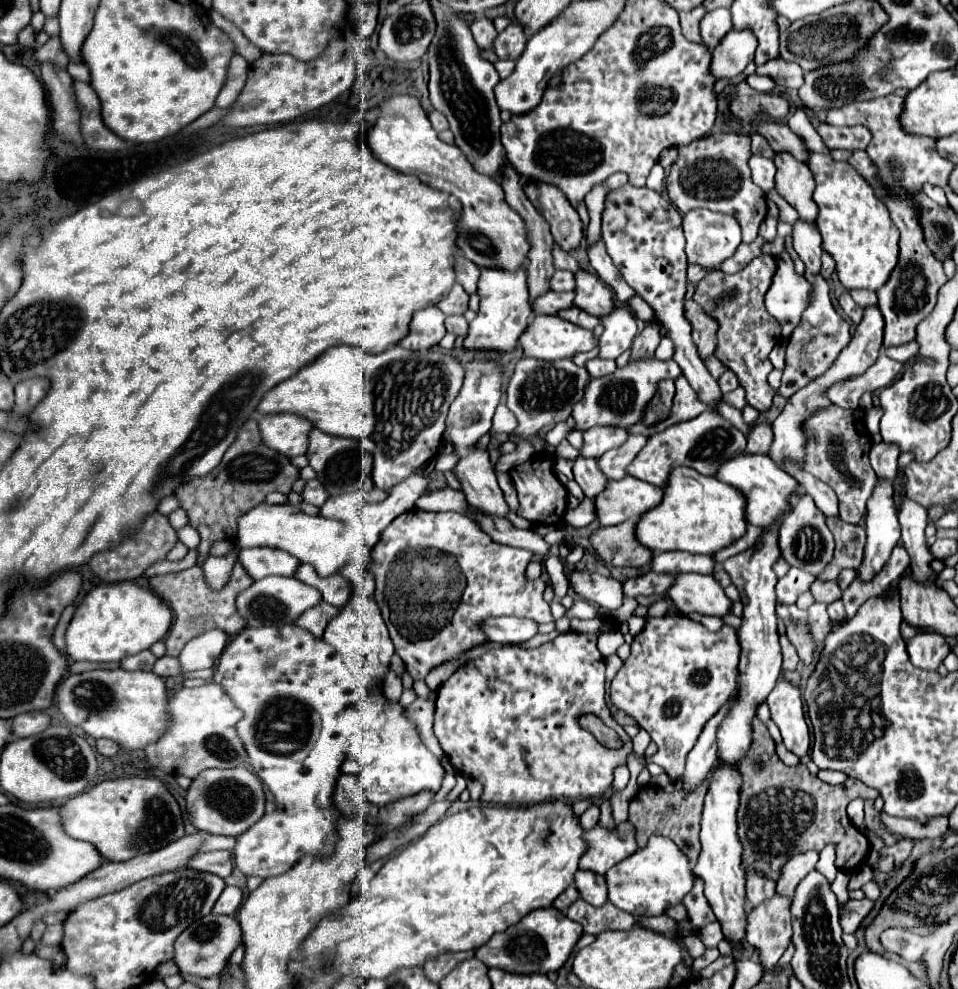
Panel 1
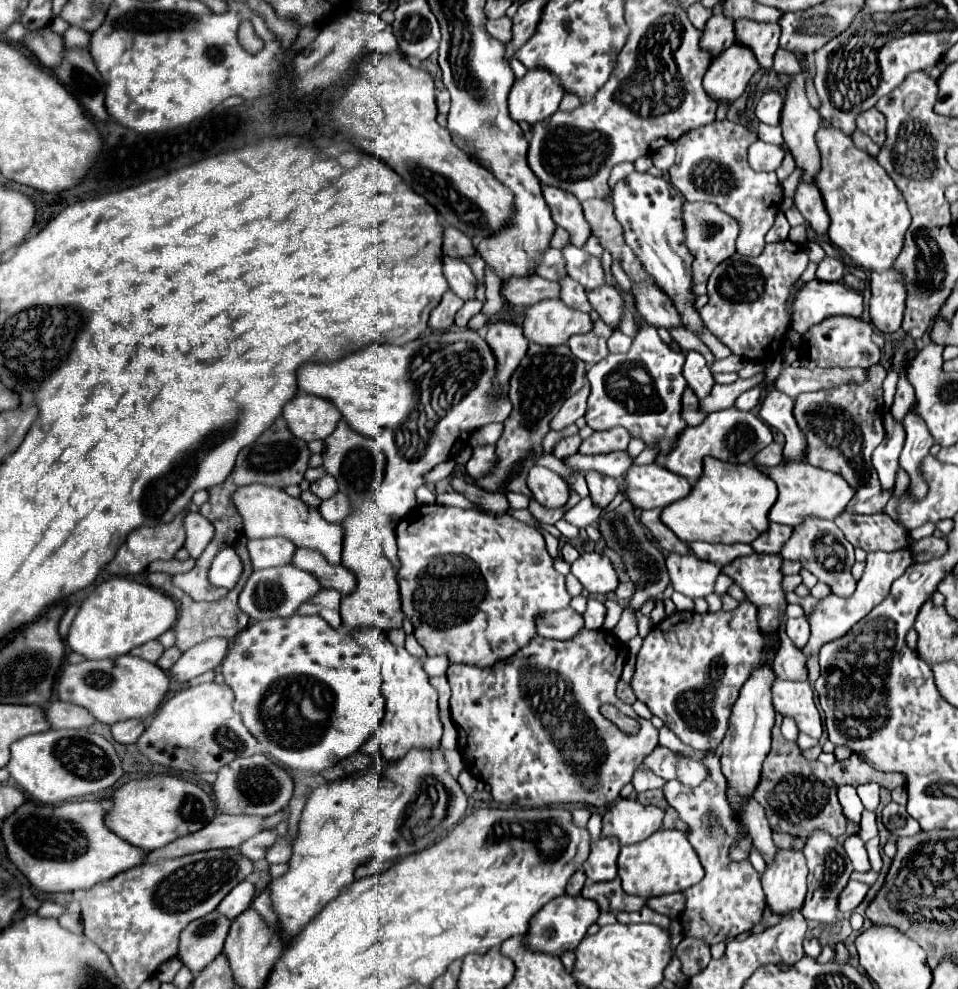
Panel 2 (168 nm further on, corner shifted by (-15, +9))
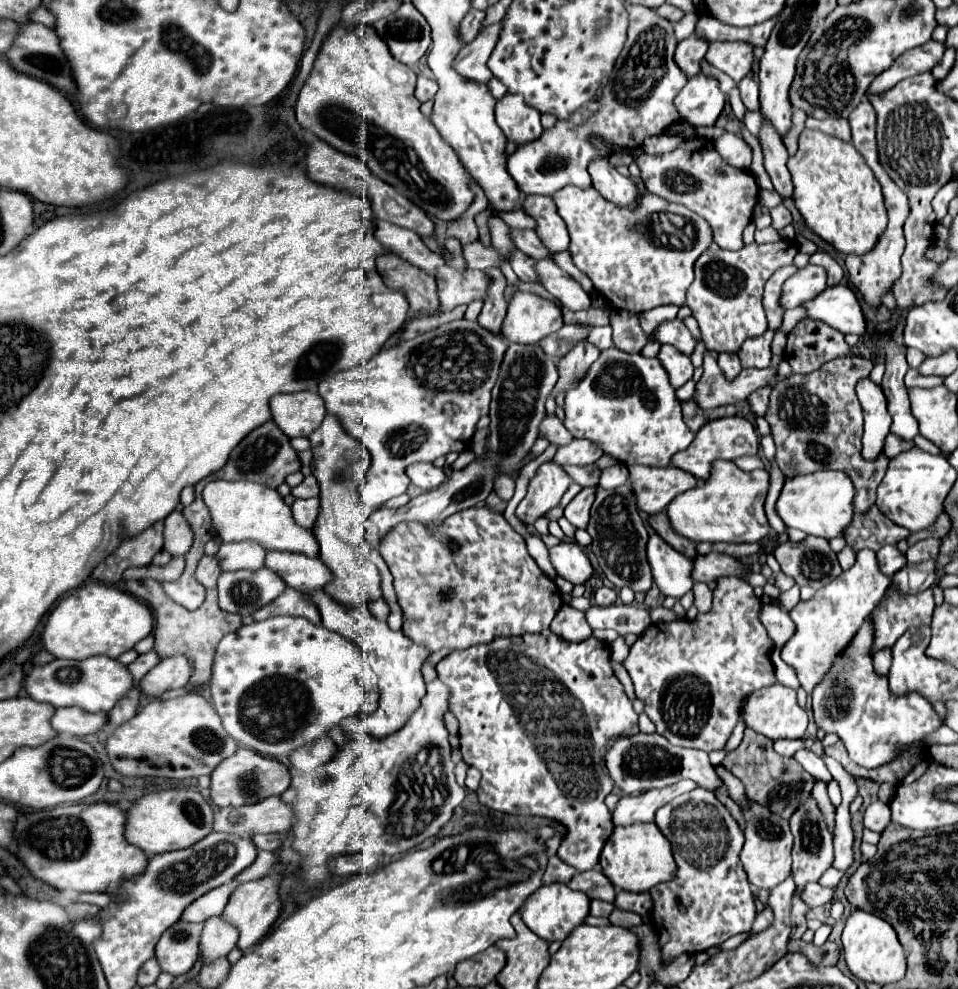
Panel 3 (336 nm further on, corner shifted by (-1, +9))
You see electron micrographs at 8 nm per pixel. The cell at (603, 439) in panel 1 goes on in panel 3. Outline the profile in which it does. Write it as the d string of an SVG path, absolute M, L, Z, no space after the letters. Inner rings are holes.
M573 440L571 444L557 448L553 462L559 466L587 466L595 464L601 456L603 456L601 448L597 448L593 442Z

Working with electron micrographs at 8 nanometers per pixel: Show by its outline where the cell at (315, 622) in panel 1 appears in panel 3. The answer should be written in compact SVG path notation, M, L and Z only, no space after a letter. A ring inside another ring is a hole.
M287 588L269 606L263 606L261 610L253 612L251 618L253 620L265 620L265 618L271 618L271 616L281 616L281 614L287 614L287 616L303 616L303 618L311 620L313 624L319 624L321 622L319 610L307 600L305 594L301 594L299 590L293 590L293 588Z

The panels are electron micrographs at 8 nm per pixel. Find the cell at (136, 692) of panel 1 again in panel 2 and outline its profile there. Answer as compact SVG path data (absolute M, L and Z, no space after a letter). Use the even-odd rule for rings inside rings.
M125 654L107 660L85 660L81 664L65 664L59 672L55 688L59 700L83 706L95 716L97 722L113 726L131 718L147 720L149 716L155 716L169 690L169 682L169 674L157 664Z

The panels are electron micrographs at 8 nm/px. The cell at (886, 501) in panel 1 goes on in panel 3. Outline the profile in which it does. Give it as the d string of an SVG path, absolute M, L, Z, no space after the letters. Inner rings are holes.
M863 378L855 386L859 402L865 412L865 434L863 434L863 458L873 460L883 450L885 436L889 434L891 418L887 412L885 394L879 384L871 382L871 378Z

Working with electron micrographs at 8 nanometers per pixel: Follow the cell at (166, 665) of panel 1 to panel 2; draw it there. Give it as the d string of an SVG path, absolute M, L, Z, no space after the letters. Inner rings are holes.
M177 646L167 648L167 650L163 652L163 656L157 660L157 664L159 664L163 670L169 670L169 668L179 660L179 656L181 656L181 652L179 652L179 648L177 648Z

